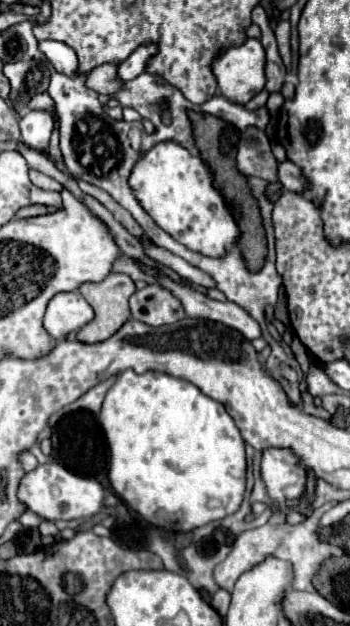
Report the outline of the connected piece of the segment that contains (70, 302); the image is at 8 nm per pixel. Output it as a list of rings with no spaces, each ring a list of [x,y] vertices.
[[[79,291],[55,295],[45,311],[43,327],[53,339],[65,339],[67,333],[79,331],[93,319],[93,309]]]

